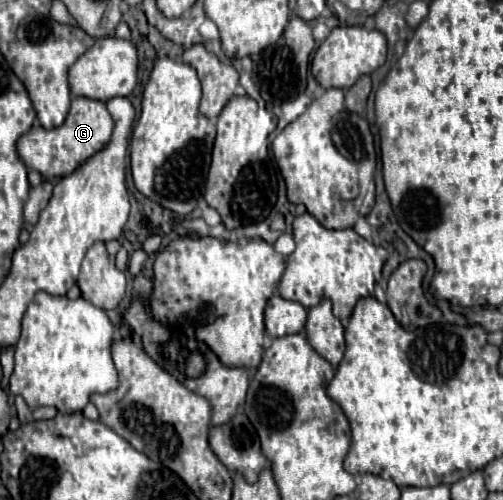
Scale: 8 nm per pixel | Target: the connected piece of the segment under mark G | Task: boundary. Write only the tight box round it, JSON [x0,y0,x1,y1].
[17,98,113,180]

